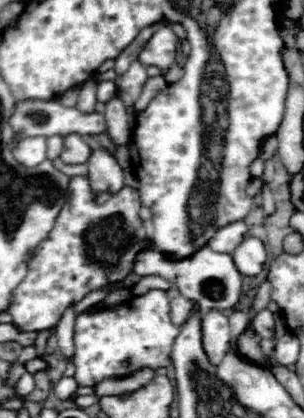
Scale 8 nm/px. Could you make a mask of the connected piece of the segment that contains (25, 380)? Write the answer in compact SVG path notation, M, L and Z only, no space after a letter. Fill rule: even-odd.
M26 372L20 377L16 384L16 392L20 396L28 396L32 390L34 390L34 378L32 378L32 374Z

